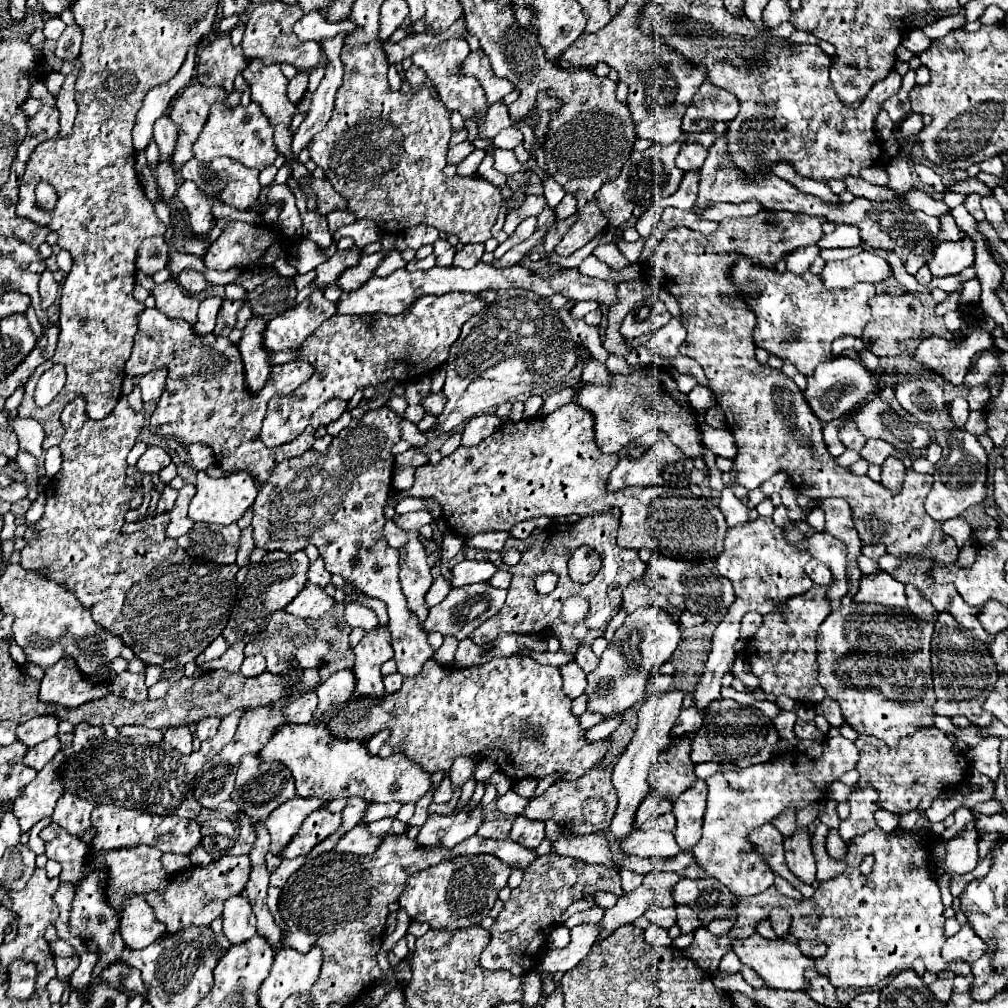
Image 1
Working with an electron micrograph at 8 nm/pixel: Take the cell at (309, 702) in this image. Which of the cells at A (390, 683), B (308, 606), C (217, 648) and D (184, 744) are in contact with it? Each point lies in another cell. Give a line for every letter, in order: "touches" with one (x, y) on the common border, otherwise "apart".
A: apart
B: apart
C: apart
D: apart

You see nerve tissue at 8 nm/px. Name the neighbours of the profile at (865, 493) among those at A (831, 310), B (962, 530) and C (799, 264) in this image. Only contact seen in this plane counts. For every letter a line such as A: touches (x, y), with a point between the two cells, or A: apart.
A: touches (738, 290)
B: touches (947, 533)
C: touches (799, 247)

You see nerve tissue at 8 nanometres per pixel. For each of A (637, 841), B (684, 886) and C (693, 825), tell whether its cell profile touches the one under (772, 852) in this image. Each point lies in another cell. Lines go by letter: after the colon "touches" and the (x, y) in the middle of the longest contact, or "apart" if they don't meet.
A: apart
B: apart
C: apart

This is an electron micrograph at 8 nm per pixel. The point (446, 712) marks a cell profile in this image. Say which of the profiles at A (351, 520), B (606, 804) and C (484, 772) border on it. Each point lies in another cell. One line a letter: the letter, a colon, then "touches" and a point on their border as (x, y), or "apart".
A: touches (419, 671)
B: touches (583, 773)
C: touches (490, 760)

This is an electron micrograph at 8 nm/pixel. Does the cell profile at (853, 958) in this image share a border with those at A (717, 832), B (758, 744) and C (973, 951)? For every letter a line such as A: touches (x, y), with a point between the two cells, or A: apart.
A: touches (755, 893)
B: apart
C: touches (948, 960)

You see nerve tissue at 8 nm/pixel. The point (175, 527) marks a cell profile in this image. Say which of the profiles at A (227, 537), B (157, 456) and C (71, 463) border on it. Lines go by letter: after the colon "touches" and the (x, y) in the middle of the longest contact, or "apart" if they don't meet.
A: touches (186, 532)
B: apart
C: touches (169, 519)

